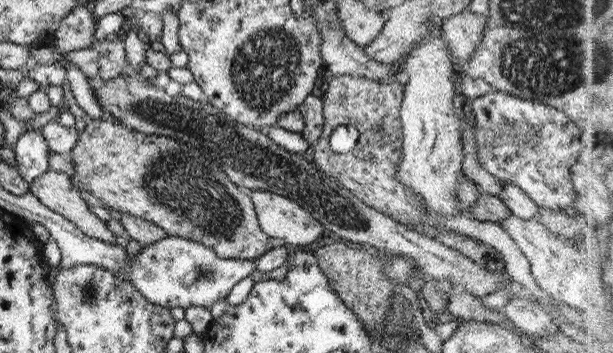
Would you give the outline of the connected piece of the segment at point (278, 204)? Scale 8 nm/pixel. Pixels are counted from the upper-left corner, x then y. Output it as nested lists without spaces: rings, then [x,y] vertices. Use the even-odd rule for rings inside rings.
[[[265,190],[249,191],[249,197],[259,224],[260,231],[270,238],[278,238],[284,244],[295,247],[310,245],[326,233],[323,226],[301,206],[289,198]]]

